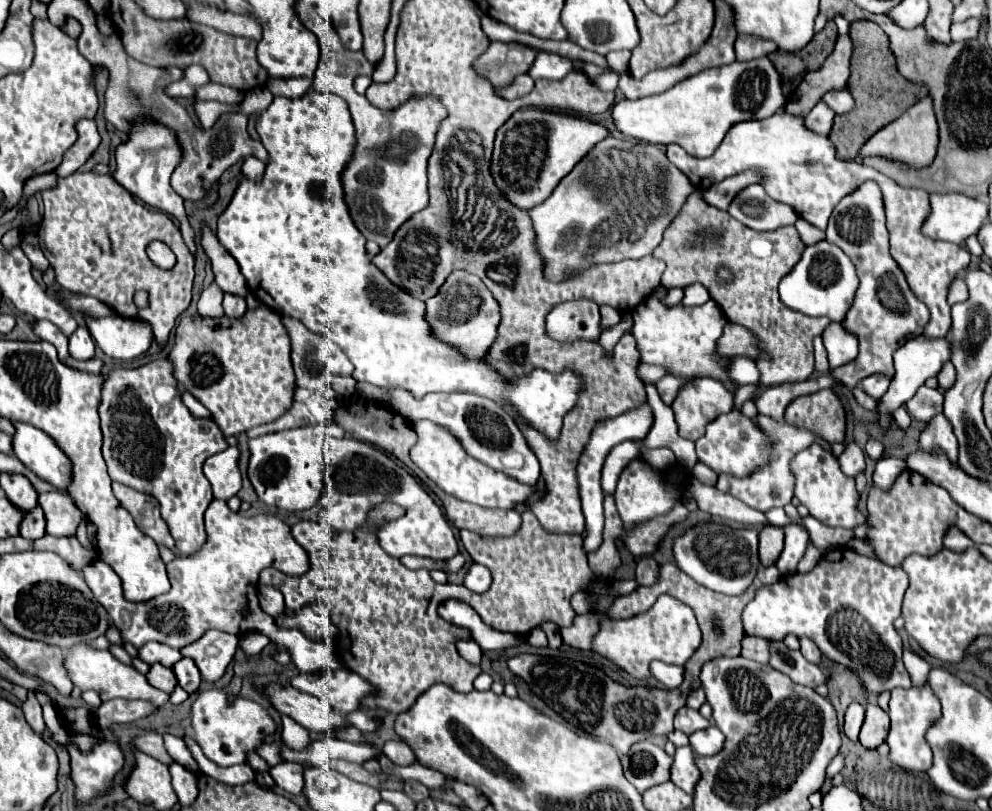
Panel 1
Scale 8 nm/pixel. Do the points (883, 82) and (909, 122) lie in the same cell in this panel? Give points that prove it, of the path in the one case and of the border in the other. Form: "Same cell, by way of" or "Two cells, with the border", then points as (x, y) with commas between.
Two cells, with the border (856, 160), (859, 150), (871, 136), (874, 136), (881, 128), (902, 116), (903, 112), (906, 112), (913, 104), (923, 100), (928, 95)

